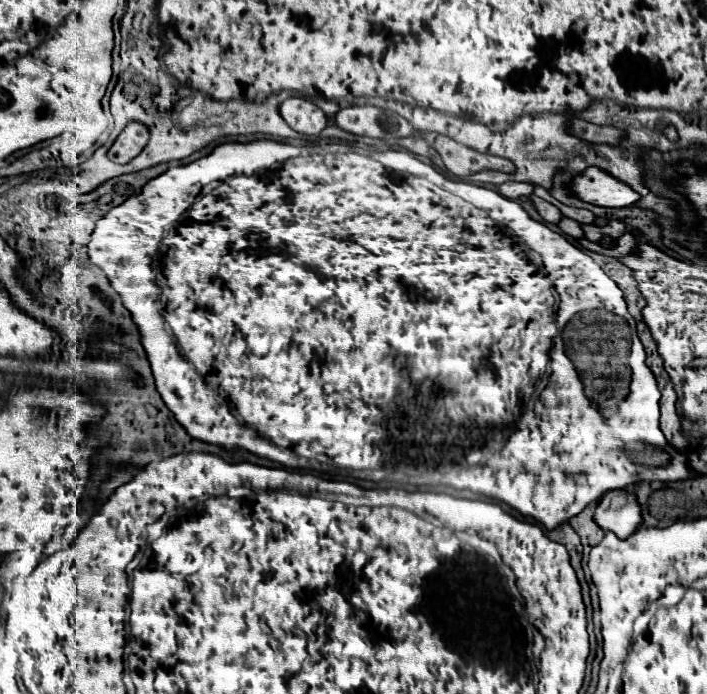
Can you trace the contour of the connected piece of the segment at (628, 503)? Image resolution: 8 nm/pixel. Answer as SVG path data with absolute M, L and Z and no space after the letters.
M609 491L601 497L595 511L595 521L605 531L613 531L619 539L627 539L643 523L641 505L633 491Z

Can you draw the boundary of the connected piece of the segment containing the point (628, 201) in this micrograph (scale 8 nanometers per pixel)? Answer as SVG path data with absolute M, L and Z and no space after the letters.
M589 167L583 175L577 175L571 183L571 191L579 199L601 207L629 207L639 201L639 193L625 181L599 167Z

